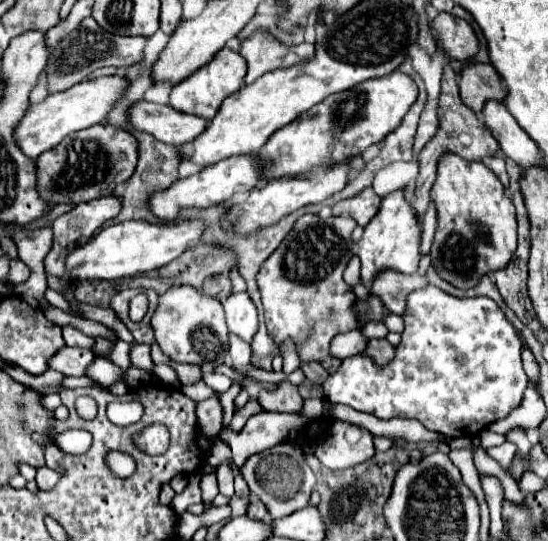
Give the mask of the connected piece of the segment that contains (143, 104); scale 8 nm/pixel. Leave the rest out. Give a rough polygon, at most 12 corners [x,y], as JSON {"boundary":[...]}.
{"boundary":[[132,103],[128,121],[136,131],[176,147],[206,127],[202,117],[170,105]]}

